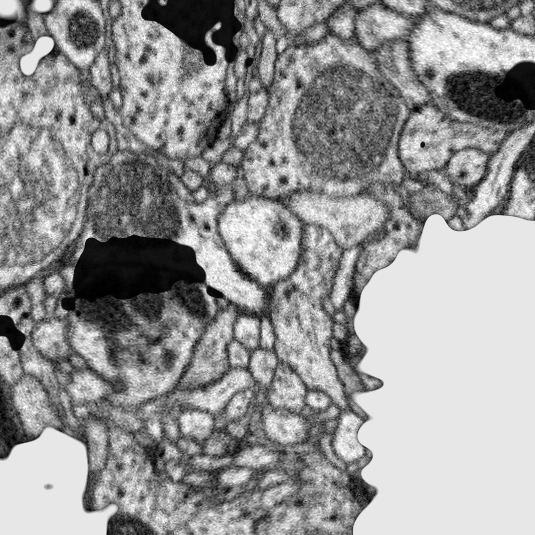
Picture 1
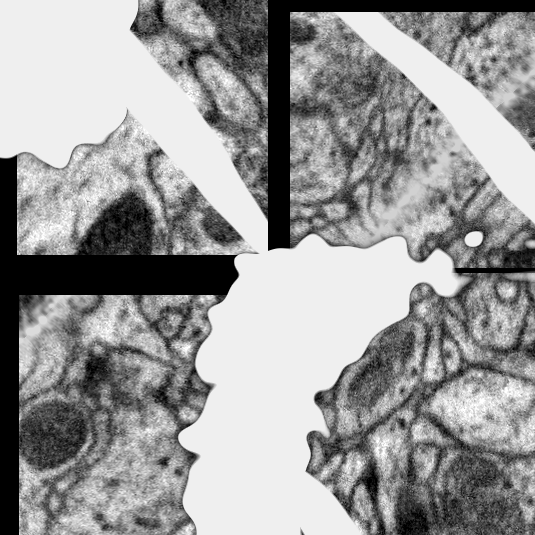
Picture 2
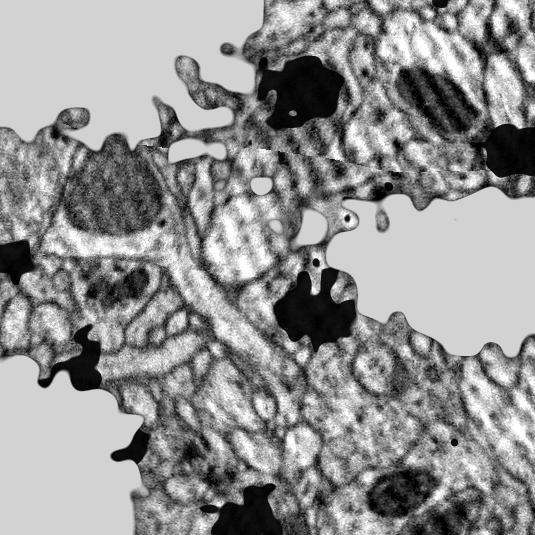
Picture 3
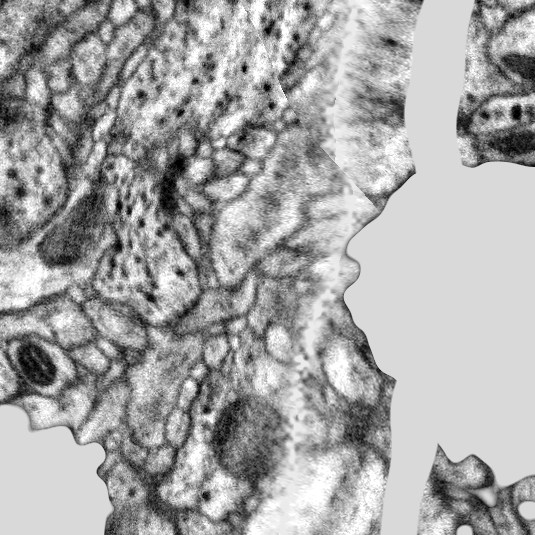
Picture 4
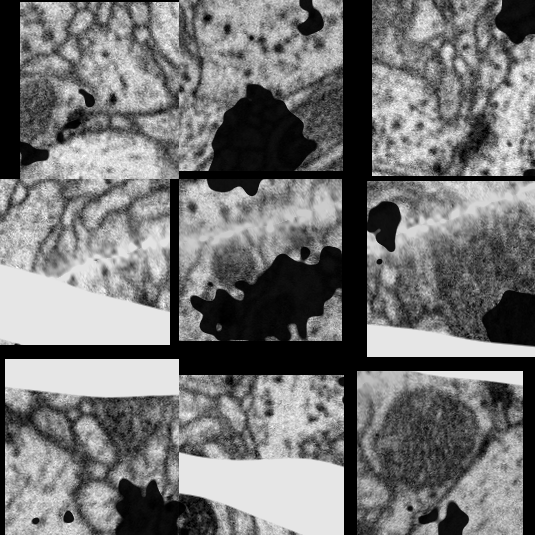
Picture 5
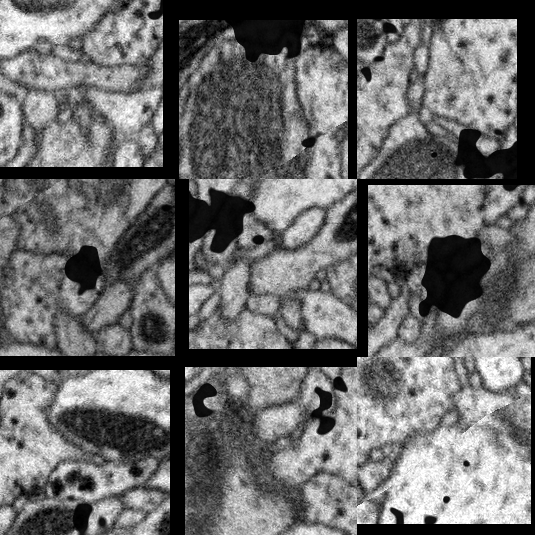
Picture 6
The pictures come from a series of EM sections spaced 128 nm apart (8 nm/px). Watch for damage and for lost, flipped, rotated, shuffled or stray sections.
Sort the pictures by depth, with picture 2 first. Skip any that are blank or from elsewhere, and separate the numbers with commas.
2, 5, 4, 6, 3, 1

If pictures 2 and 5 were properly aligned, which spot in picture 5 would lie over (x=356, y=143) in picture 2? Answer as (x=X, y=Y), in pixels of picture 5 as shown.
(x=436, y=120)

